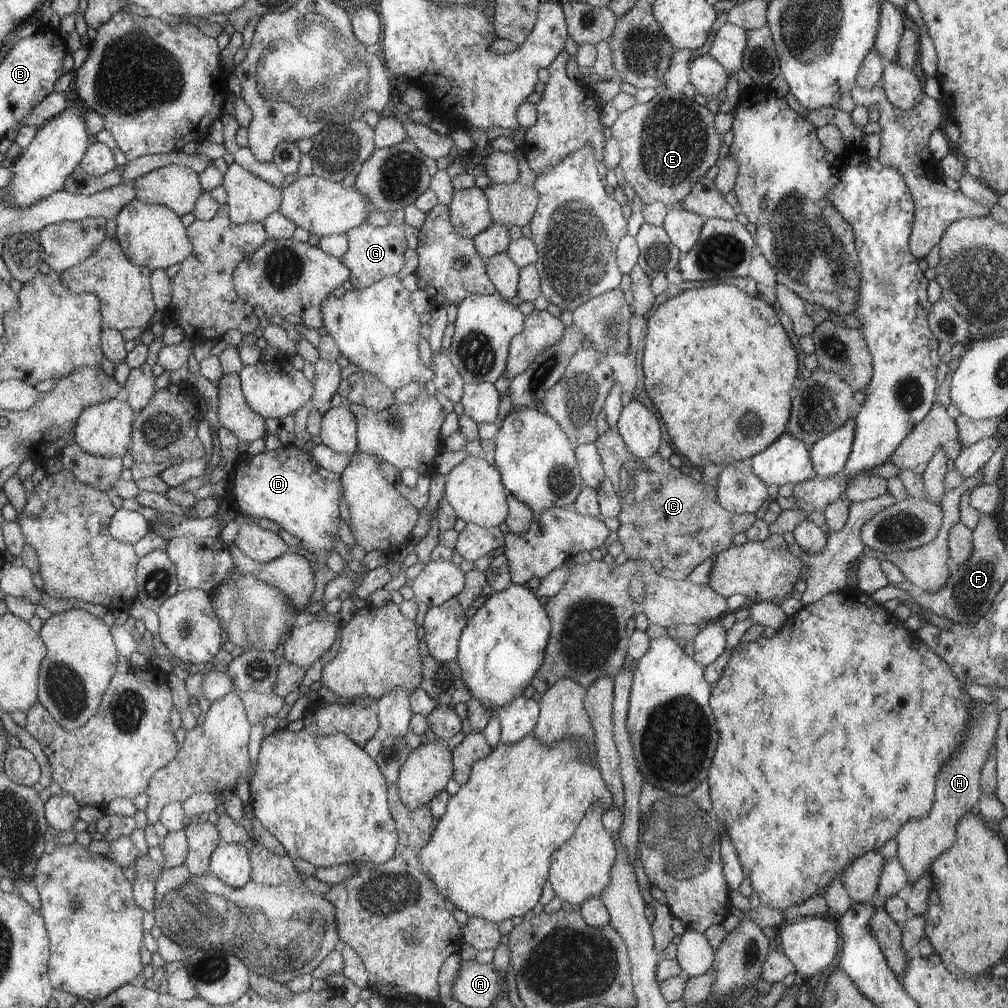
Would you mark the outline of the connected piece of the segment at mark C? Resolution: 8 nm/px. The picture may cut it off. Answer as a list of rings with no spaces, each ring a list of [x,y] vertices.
[[[604,426],[604,431],[594,444],[597,446],[605,476],[611,480],[621,500],[622,512],[617,516],[620,528],[616,534],[620,544],[624,546],[623,551],[630,558],[648,561],[666,578],[686,580],[701,562],[730,548],[735,536],[740,532],[746,532],[754,524],[756,520],[754,513],[736,514],[725,511],[717,499],[716,488],[712,485],[696,482],[690,476],[680,474],[680,470],[672,468],[668,460],[660,458],[658,453],[650,456],[648,460],[640,460],[628,450],[627,444],[617,430]]]

